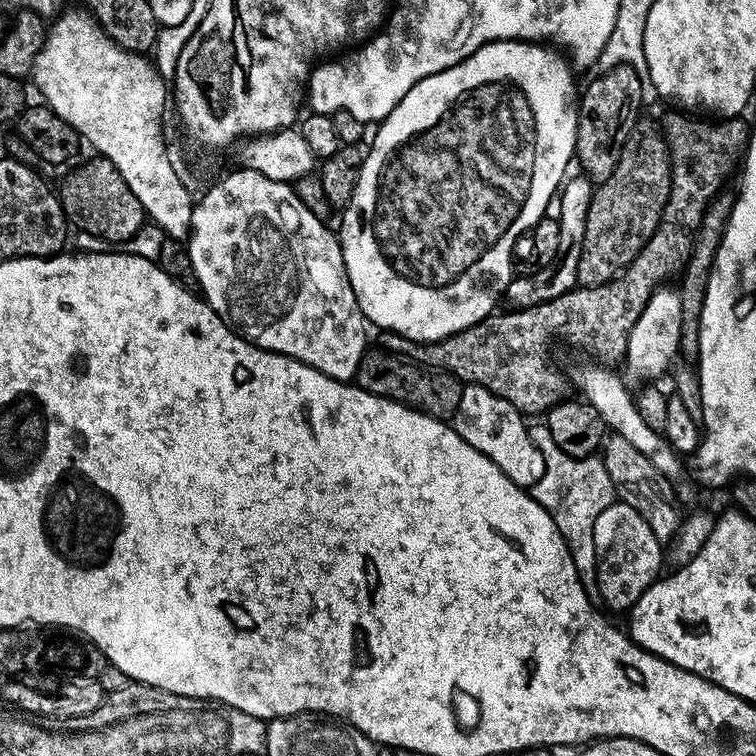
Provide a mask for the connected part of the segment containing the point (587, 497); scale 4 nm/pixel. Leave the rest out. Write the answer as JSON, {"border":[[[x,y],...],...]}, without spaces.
{"border":[[[536,423],[529,427],[528,433],[534,446],[538,446],[538,450],[542,454],[544,473],[542,478],[538,478],[538,482],[532,485],[530,495],[548,511],[550,518],[554,518],[554,526],[558,526],[558,530],[562,534],[562,538],[570,550],[570,558],[574,558],[578,578],[584,583],[584,588],[589,594],[595,593],[594,522],[598,522],[598,514],[602,514],[602,510],[606,510],[606,506],[617,503],[616,487],[610,474],[606,474],[603,459],[587,456],[579,460],[558,450],[558,442],[554,442],[554,438],[550,438],[547,423]]]}

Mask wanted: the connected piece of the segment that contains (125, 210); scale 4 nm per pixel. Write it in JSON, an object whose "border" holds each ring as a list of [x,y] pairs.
{"border":[[[103,158],[88,160],[81,168],[76,168],[58,187],[60,204],[68,223],[73,229],[92,234],[108,246],[124,246],[134,238],[146,223],[144,207],[138,198],[134,198],[134,190],[126,186],[126,178],[118,174],[118,170],[110,161]]]}

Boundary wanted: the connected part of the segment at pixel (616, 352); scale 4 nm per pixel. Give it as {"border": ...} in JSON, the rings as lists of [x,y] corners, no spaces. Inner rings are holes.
{"border":[[[680,114],[680,116],[668,116],[662,120],[662,131],[664,136],[670,136],[668,144],[668,156],[672,159],[672,193],[666,202],[666,210],[662,210],[662,218],[654,230],[652,237],[642,246],[642,250],[630,262],[630,266],[625,268],[616,279],[599,284],[593,288],[572,288],[562,298],[554,298],[550,302],[542,302],[533,308],[521,308],[487,316],[474,326],[466,330],[456,332],[448,336],[445,340],[434,340],[431,342],[421,342],[418,340],[407,340],[405,336],[399,336],[396,332],[387,330],[379,333],[379,347],[386,352],[394,352],[401,357],[413,362],[434,368],[437,370],[447,370],[464,384],[477,384],[494,394],[498,398],[506,398],[510,406],[514,406],[525,417],[531,418],[539,414],[547,413],[549,408],[553,408],[561,400],[565,399],[570,392],[570,384],[567,379],[560,377],[560,372],[548,361],[548,340],[555,336],[564,336],[576,348],[581,348],[584,352],[589,352],[589,357],[595,358],[600,362],[612,362],[608,360],[625,359],[628,351],[628,339],[630,330],[634,322],[642,314],[646,302],[672,275],[679,273],[684,265],[688,263],[688,255],[692,253],[692,238],[696,235],[698,226],[704,217],[706,206],[725,187],[728,175],[732,171],[737,171],[738,165],[743,161],[744,154],[748,150],[748,140],[742,140],[742,136],[750,135],[750,128],[743,124],[743,119],[728,118],[723,122],[713,122],[708,118],[697,118],[694,126],[690,126],[690,114]],[[714,136],[736,136],[734,140],[724,140]]]}

